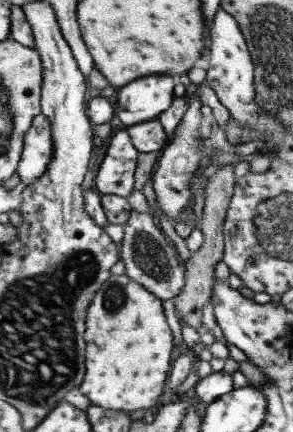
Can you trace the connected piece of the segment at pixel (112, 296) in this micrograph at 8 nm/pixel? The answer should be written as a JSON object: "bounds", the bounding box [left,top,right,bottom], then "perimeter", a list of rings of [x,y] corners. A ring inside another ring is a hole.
{"bounds":[80,274,174,414],"perimeter":[[[127,274],[124,276],[112,275],[103,285],[90,305],[88,312],[88,374],[82,382],[80,390],[84,396],[92,400],[92,405],[98,404],[106,410],[118,410],[124,414],[146,410],[158,404],[170,370],[172,370],[172,356],[174,356],[174,336],[166,322],[166,314],[162,308],[162,299],[132,280]]]}

